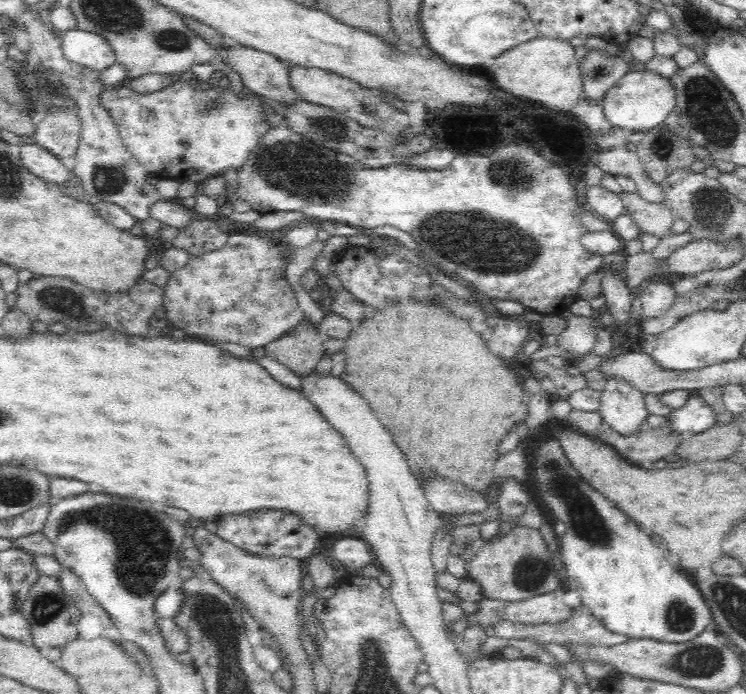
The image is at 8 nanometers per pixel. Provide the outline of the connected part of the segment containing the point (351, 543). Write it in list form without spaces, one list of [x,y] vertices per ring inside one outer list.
[[[344,537],[332,546],[330,556],[338,560],[341,568],[350,574],[359,574],[360,568],[376,563],[372,549],[363,539]]]

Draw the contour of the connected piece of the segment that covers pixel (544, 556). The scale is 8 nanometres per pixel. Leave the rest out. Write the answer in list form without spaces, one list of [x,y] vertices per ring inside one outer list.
[[[517,525],[507,534],[485,542],[465,566],[466,578],[476,581],[482,594],[492,600],[518,601],[555,591],[560,586],[555,564],[539,529]]]

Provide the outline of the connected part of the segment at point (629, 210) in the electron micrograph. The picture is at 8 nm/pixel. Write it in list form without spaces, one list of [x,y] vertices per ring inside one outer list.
[[[622,191],[618,196],[622,199],[625,214],[628,214],[632,222],[641,229],[641,232],[646,232],[649,236],[654,234],[659,239],[670,235],[675,215],[668,204],[648,202],[637,192]]]

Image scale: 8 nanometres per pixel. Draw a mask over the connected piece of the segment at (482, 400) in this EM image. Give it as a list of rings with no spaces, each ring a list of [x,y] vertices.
[[[412,300],[412,302],[400,302],[396,306],[384,306],[384,310],[376,310],[376,308],[367,309],[365,320],[352,330],[350,337],[345,340],[341,352],[345,356],[346,361],[346,366],[340,376],[341,379],[360,394],[360,397],[369,405],[369,408],[372,408],[372,412],[376,412],[376,418],[388,428],[388,432],[394,434],[393,441],[404,453],[412,474],[420,482],[426,476],[441,476],[442,478],[457,480],[466,486],[466,488],[470,488],[476,492],[485,492],[494,477],[494,463],[500,456],[498,445],[502,444],[506,432],[517,426],[521,426],[523,420],[527,417],[527,400],[525,399],[522,386],[518,383],[518,375],[508,369],[497,356],[489,352],[484,340],[476,332],[472,332],[470,326],[464,320],[458,320],[456,316],[452,316],[450,312],[446,312],[444,308],[428,306],[428,304],[416,302],[416,300]]]

